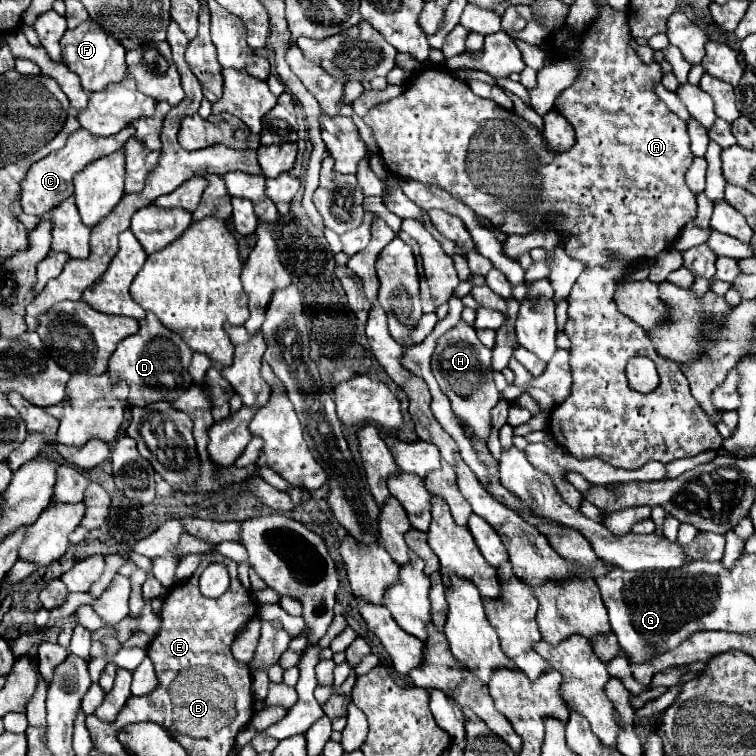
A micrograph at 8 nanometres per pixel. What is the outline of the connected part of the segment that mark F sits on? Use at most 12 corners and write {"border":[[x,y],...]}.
{"border":[[86,20],[66,30],[62,62],[84,90],[126,78],[124,46]]}

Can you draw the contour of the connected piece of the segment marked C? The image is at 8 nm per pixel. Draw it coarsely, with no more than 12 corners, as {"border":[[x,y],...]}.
{"border":[[132,126],[108,138],[84,128],[28,170],[22,208],[44,216],[74,192],[86,164],[124,148]]}

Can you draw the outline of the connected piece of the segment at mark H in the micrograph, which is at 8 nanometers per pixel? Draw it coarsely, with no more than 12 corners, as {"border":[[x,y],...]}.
{"border":[[458,322],[432,354],[452,412],[488,440],[490,350]]}

